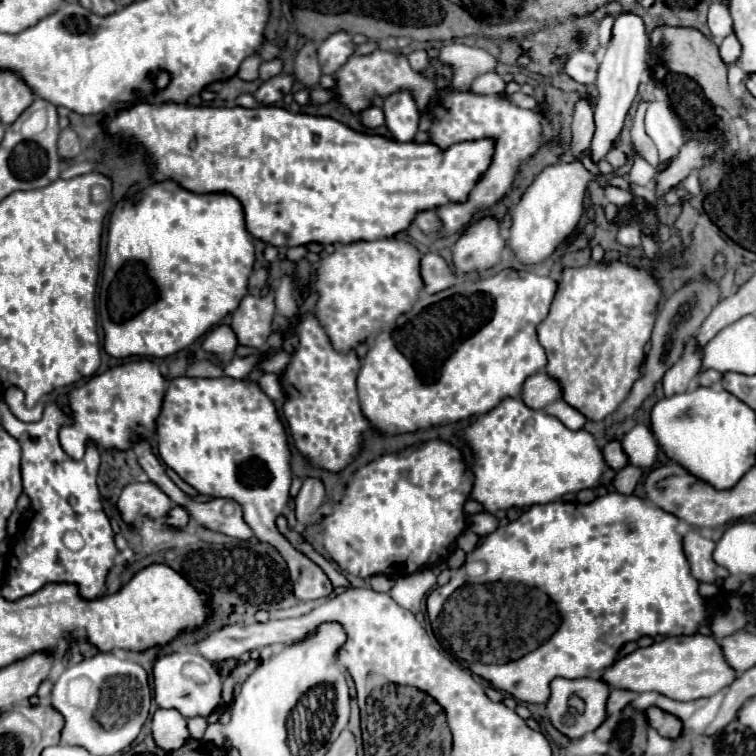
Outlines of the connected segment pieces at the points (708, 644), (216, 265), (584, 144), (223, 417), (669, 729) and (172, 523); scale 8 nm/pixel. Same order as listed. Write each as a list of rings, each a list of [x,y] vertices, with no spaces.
[[[703,634],[663,638],[647,648],[637,648],[629,656],[613,662],[601,674],[601,680],[611,688],[621,688],[631,692],[655,690],[673,700],[695,700],[695,698],[713,696],[721,688],[729,686],[733,678],[735,670],[731,670],[729,664],[725,662],[715,638]]]
[[[157,182],[145,188],[143,192],[135,194],[133,198],[117,202],[109,226],[107,226],[109,238],[107,238],[107,252],[105,252],[105,264],[103,264],[103,276],[101,276],[101,292],[99,292],[99,316],[101,316],[101,326],[105,332],[105,342],[103,348],[107,354],[115,358],[129,358],[129,356],[149,356],[149,358],[167,358],[183,348],[191,346],[197,338],[207,334],[213,326],[217,326],[227,314],[237,310],[237,304],[241,298],[247,294],[247,280],[253,272],[255,264],[255,248],[251,242],[251,236],[245,228],[245,218],[243,218],[243,208],[241,202],[235,196],[213,192],[213,194],[195,194],[185,188],[181,188],[177,182]]]
[[[581,96],[575,102],[575,114],[573,114],[573,142],[571,148],[575,156],[591,146],[593,132],[595,132],[595,120],[593,120],[593,100],[589,96]]]
[[[233,378],[171,380],[157,418],[157,434],[163,462],[199,494],[233,498],[243,506],[243,518],[255,538],[275,546],[285,558],[297,600],[317,600],[331,592],[331,582],[323,570],[295,550],[275,526],[275,518],[289,500],[291,452],[275,404],[255,382]]]
[[[649,708],[647,710],[647,718],[649,718],[649,724],[665,738],[679,738],[683,734],[683,724],[677,716],[669,714],[669,712],[663,712],[659,708]]]
[[[175,506],[175,508],[167,514],[165,528],[171,528],[171,530],[181,530],[181,528],[185,528],[185,526],[187,526],[187,520],[189,520],[187,512],[185,512],[183,508]]]

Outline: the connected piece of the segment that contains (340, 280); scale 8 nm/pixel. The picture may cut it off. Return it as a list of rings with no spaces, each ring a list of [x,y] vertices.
[[[385,238],[341,244],[333,254],[323,258],[319,278],[313,284],[319,292],[315,312],[339,352],[347,352],[361,340],[369,340],[413,306],[423,288],[419,256],[421,254],[411,244]]]

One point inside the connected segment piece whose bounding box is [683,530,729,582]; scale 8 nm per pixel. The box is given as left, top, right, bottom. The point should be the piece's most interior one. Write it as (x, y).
(698, 550)

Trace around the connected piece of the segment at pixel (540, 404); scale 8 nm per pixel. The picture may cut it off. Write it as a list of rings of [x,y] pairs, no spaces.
[[[543,370],[525,380],[523,390],[521,390],[521,400],[525,402],[525,406],[533,410],[543,410],[549,404],[563,402],[559,384],[551,380]]]

